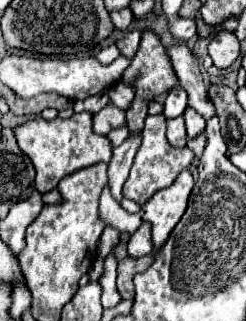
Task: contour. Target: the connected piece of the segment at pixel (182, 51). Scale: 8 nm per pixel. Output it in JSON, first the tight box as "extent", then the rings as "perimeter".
{"extent":[167,44,215,120],"perimeter":[[[187,44],[169,46],[167,54],[169,54],[171,64],[177,72],[179,84],[189,94],[189,106],[195,108],[205,120],[211,118],[215,114],[215,108],[213,108],[213,102],[207,96],[207,88],[203,84],[203,76],[201,76],[197,56],[187,48]]]}

